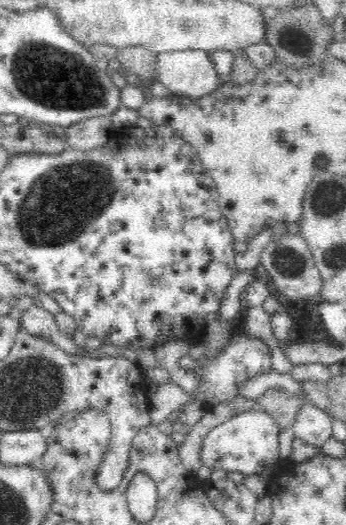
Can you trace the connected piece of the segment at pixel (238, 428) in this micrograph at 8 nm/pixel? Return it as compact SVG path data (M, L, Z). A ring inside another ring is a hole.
M263 409L237 413L217 427L213 427L203 439L201 460L205 467L224 469L246 475L261 473L267 467L276 467L282 463L279 450L278 423Z

